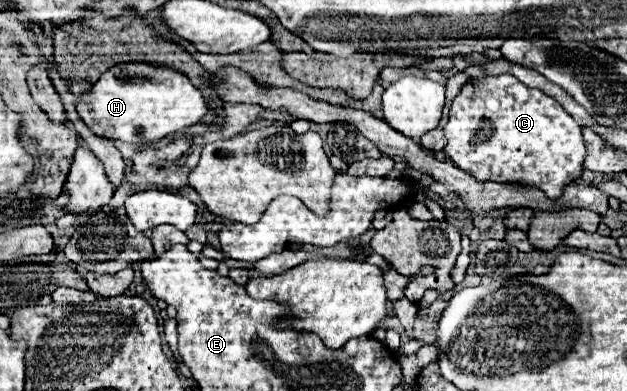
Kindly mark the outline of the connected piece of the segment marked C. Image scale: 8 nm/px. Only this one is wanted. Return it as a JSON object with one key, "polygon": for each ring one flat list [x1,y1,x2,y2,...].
{"polygon":[[511,74,469,78,451,104,449,122,445,124,443,132,447,138,443,148,445,154,455,166,471,172,477,180,531,184,541,188,549,198,559,198,563,186,581,176,587,154,581,138,581,126,563,110,563,106,541,90,521,84]]}

